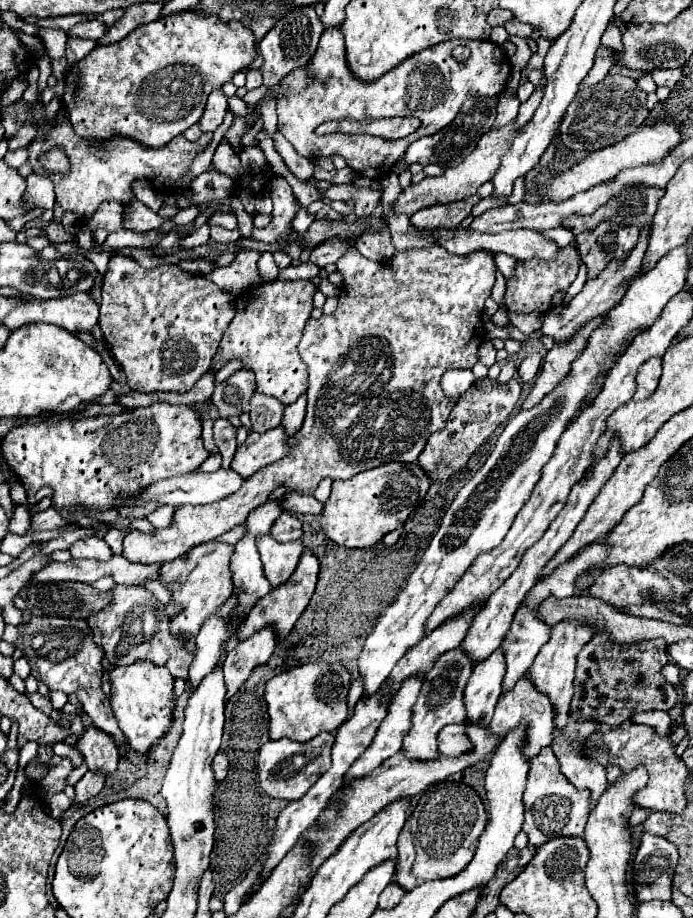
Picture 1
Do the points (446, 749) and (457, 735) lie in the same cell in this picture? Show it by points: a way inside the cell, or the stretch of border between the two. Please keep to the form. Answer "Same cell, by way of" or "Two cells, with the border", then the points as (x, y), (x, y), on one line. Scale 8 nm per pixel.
Same cell, by way of (453, 742)

